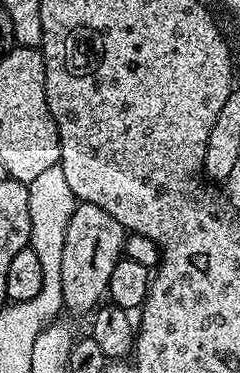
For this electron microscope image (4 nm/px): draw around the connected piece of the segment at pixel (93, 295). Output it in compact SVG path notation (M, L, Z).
M76 203L65 232L64 255L61 257L62 300L68 313L90 313L100 305L113 267L124 253L126 237L126 229L111 214L92 203Z

